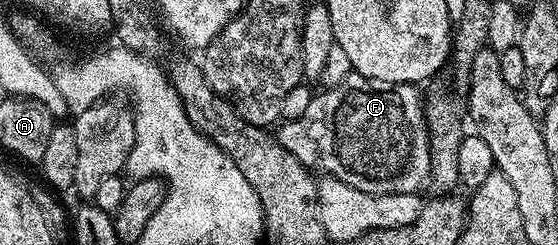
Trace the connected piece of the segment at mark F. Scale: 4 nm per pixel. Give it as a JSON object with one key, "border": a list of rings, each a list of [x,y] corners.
{"border":[[[352,73],[345,77],[345,81],[341,81],[341,85],[329,87],[312,94],[309,101],[309,109],[305,109],[305,113],[301,113],[301,117],[288,119],[282,125],[284,127],[277,131],[279,144],[293,157],[297,157],[297,161],[301,161],[303,166],[308,169],[314,169],[316,172],[323,171],[319,173],[322,173],[324,176],[343,181],[345,185],[353,185],[353,189],[361,189],[361,193],[369,193],[370,195],[409,193],[413,195],[422,192],[422,187],[425,187],[425,184],[431,178],[431,142],[427,132],[425,99],[421,94],[420,88],[410,83],[378,83],[372,79],[366,79],[364,75]]]}

